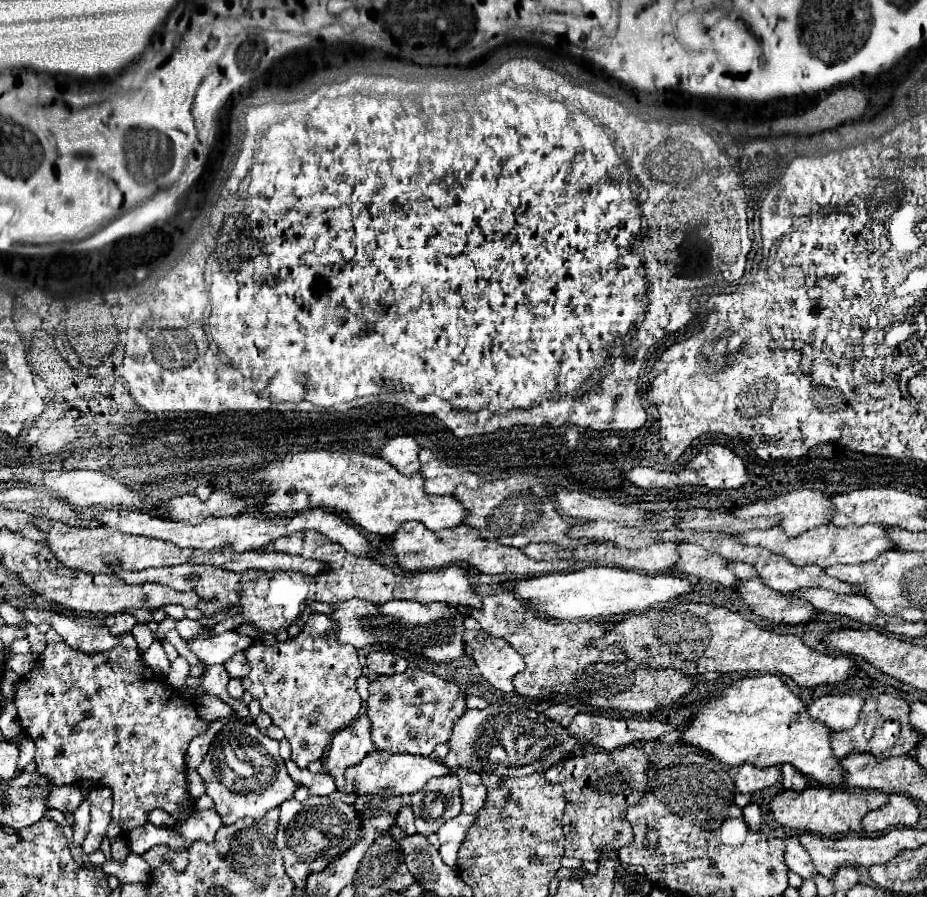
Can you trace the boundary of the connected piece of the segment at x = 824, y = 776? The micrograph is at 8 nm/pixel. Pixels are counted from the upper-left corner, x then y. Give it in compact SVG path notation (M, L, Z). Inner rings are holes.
M756 675L738 679L736 683L722 689L718 695L714 695L706 705L702 705L698 711L692 713L688 721L688 729L682 733L680 743L692 745L702 749L704 753L712 755L724 765L740 767L744 763L750 763L754 767L772 767L772 765L784 765L790 763L796 771L802 775L830 787L840 787L844 783L844 777L840 777L840 761L832 757L830 753L830 729L826 725L820 725L812 721L806 713L806 705L802 699L798 699L788 685L780 681L776 675Z

